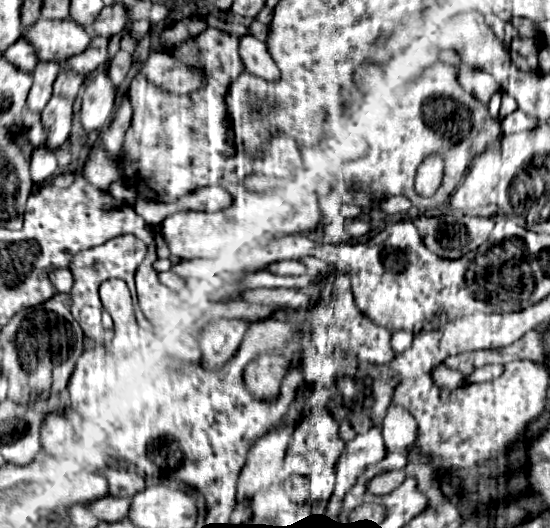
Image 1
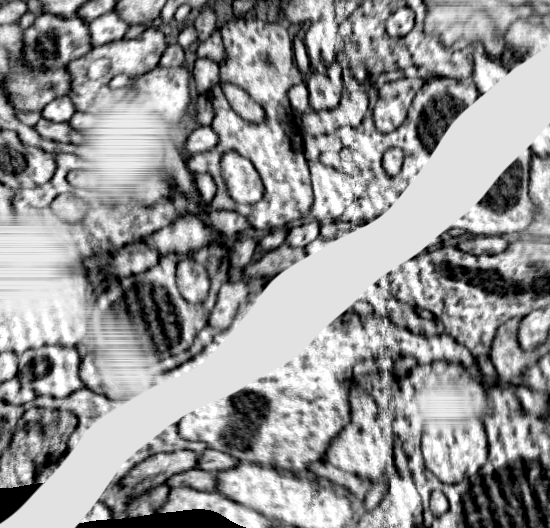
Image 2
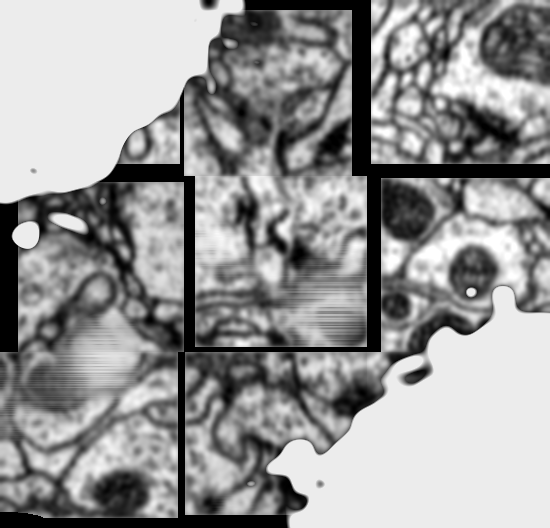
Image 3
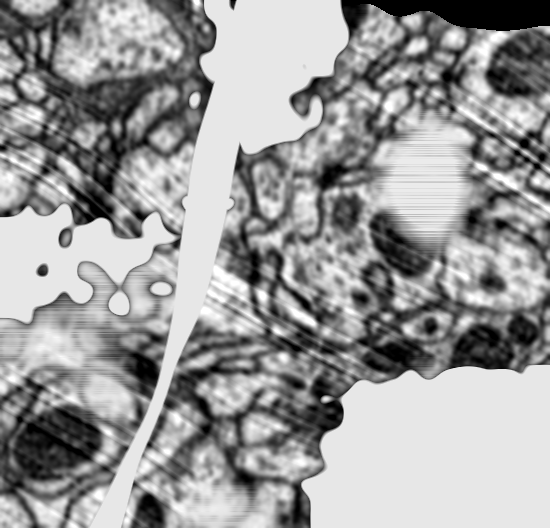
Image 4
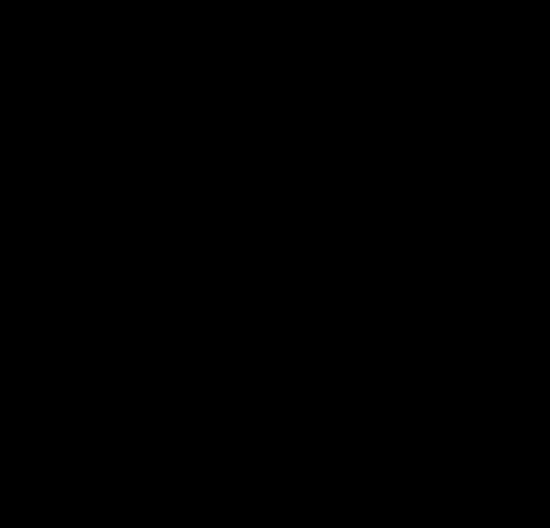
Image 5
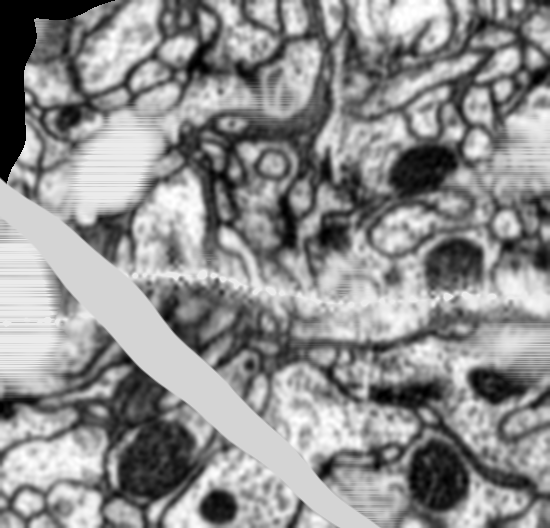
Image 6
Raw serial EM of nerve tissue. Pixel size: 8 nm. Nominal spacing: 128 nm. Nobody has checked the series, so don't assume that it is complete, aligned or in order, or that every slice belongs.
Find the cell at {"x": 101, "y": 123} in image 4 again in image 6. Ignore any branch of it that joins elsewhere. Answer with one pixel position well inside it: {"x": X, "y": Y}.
{"x": 218, "y": 154}

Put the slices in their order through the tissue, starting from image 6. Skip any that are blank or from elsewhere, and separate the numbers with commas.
6, 2, 4, 3, 1

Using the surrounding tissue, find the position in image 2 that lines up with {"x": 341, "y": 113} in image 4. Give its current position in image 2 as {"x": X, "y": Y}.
{"x": 384, "y": 5}

